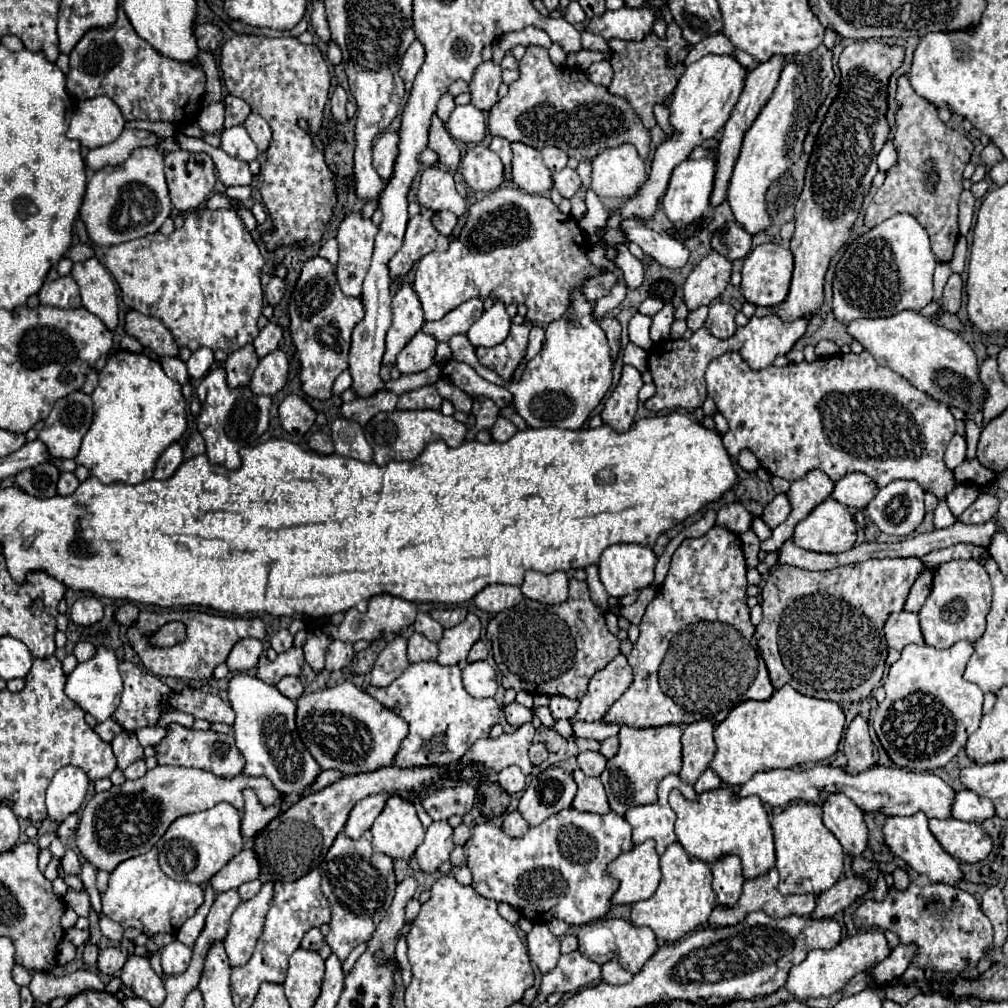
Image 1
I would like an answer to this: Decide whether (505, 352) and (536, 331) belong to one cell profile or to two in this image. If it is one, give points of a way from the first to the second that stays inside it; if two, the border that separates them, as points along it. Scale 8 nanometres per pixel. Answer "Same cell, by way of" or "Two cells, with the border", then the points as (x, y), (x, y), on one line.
Two cells, with the border (523, 362), (527, 353), (530, 325)

